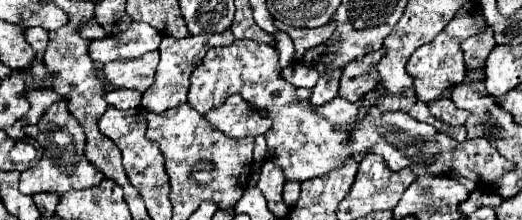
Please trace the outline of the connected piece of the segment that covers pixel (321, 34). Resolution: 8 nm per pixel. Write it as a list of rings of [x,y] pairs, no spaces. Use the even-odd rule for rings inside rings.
[[[330,19],[324,27],[318,27],[318,29],[288,27],[288,25],[282,25],[280,21],[274,21],[274,25],[276,25],[278,29],[282,29],[282,31],[286,31],[286,33],[292,37],[294,47],[296,47],[296,53],[294,53],[294,61],[296,61],[296,63],[304,57],[304,53],[306,53],[308,49],[314,49],[314,47],[318,47],[318,45],[324,45],[324,43],[332,37],[332,33],[336,31],[336,23],[334,23],[332,19]]]

